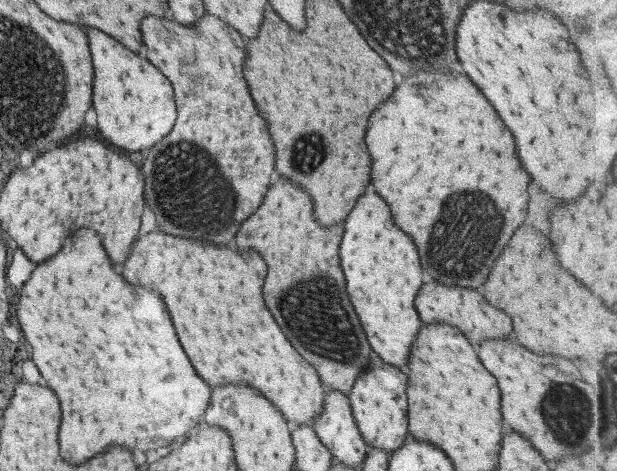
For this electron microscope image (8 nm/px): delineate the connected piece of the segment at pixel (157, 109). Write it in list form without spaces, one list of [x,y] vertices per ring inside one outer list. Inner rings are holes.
[[[84,28],[90,38],[90,52],[94,60],[94,110],[98,114],[98,130],[102,136],[132,152],[142,152],[160,142],[176,122],[176,106],[172,84],[148,60],[132,54],[108,34]]]

